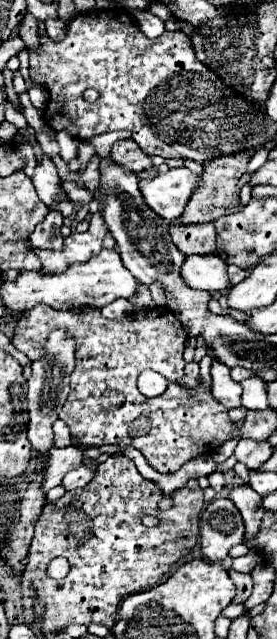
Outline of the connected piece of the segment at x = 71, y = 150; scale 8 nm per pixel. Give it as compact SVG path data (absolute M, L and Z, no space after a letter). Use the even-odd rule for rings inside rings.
M57 133L57 141L61 145L61 159L65 163L77 157L77 139L71 139L69 133Z

